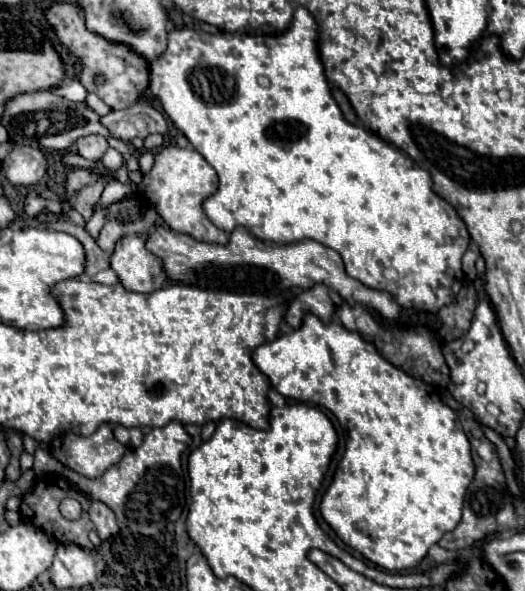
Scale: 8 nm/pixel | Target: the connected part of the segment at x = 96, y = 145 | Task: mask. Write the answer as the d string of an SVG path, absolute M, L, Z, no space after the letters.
M92 136L92 140L80 140L78 154L88 160L100 160L106 148L108 148L108 142L104 136Z

